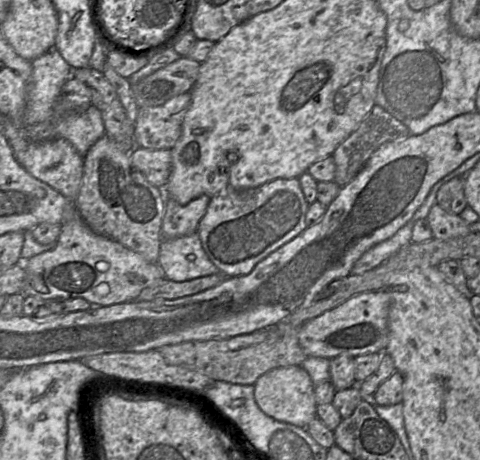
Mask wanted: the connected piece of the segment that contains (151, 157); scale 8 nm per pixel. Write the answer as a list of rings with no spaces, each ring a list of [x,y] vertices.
[[[135,147],[129,154],[131,164],[139,170],[149,183],[163,189],[172,172],[170,150],[151,150]]]

